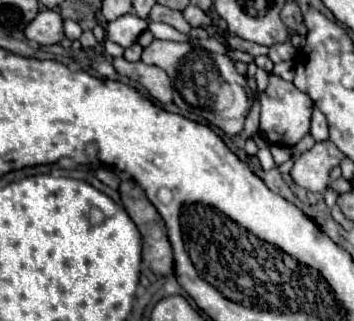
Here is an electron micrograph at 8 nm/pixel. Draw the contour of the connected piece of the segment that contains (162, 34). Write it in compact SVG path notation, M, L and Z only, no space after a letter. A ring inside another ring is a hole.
M148 22L148 30L154 34L154 38L160 38L160 40L174 40L174 42L188 42L190 36L184 36L180 34L178 30L174 30L172 26L168 24L162 24L162 22Z

